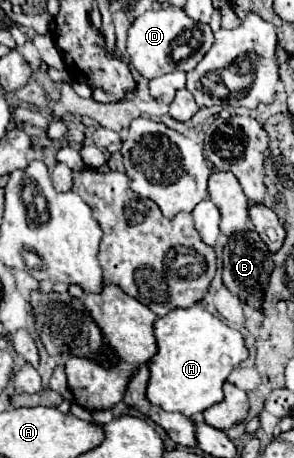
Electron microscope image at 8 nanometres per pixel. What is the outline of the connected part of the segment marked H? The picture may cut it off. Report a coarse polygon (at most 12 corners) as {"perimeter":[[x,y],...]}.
{"perimeter":[[199,303],[153,323],[147,399],[193,417],[247,357]]}

